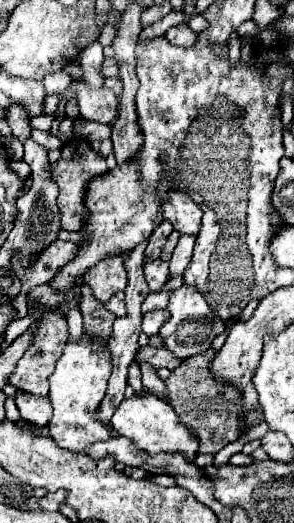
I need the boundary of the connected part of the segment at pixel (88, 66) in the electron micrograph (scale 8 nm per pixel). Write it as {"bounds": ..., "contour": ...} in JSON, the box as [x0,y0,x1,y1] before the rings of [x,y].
{"bounds":[80,40,104,86],"contour":[[[94,40],[90,46],[86,46],[80,52],[80,66],[84,70],[84,82],[88,86],[100,86],[104,82],[104,78],[100,76],[100,66],[104,62],[102,48],[104,46],[98,40]]]}

